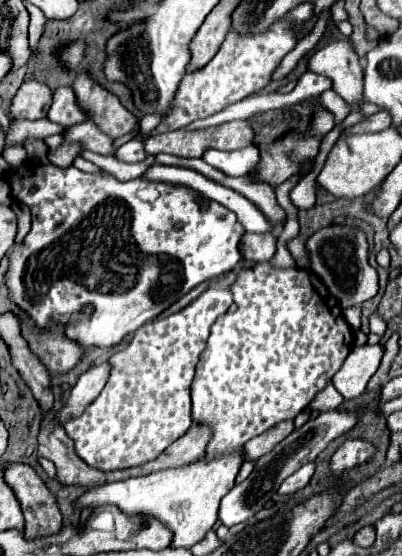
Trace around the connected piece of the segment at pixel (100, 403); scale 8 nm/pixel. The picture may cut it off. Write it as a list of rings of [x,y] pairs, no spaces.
[[[233,270],[223,272],[209,280],[209,288],[191,304],[187,304],[181,312],[171,314],[167,318],[149,322],[141,326],[131,344],[115,352],[115,356],[109,358],[111,372],[109,380],[105,384],[105,390],[87,406],[83,416],[69,420],[63,428],[69,434],[69,438],[75,444],[75,452],[81,460],[85,460],[89,466],[109,472],[109,470],[123,470],[131,466],[145,464],[153,458],[157,458],[169,444],[173,444],[179,436],[183,436],[191,426],[191,398],[189,398],[189,386],[193,380],[195,366],[199,362],[201,352],[205,350],[205,342],[209,338],[209,330],[213,322],[227,312],[227,308],[233,304],[231,286],[235,282],[237,274]]]

